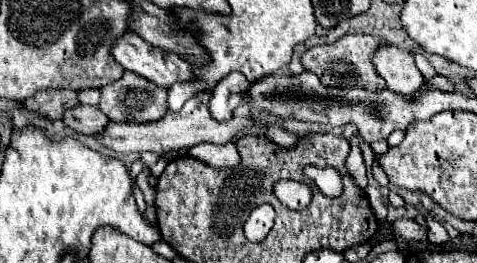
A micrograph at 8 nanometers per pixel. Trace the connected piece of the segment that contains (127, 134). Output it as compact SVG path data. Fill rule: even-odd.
M189 99L181 111L169 111L163 119L155 121L155 123L113 123L109 121L105 131L97 133L95 139L107 147L107 149L113 149L117 153L143 153L143 151L155 151L159 155L159 161L155 163L157 171L155 175L159 177L167 165L167 153L169 151L177 151L177 149L189 149L193 145L199 145L199 143L227 143L227 141L233 141L233 137L237 137L237 133L241 133L245 127L249 127L253 123L251 115L249 115L249 109L247 105L239 105L235 109L235 115L233 119L229 121L215 121L211 115L209 115L209 109L207 105L199 103L197 99Z

